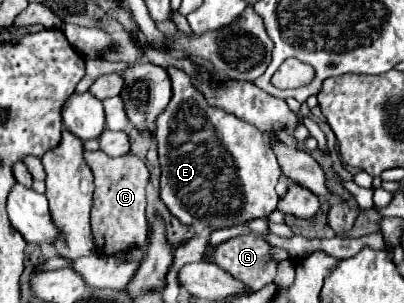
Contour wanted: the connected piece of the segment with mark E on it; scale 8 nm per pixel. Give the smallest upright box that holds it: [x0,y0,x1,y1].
[156,66,280,230]

